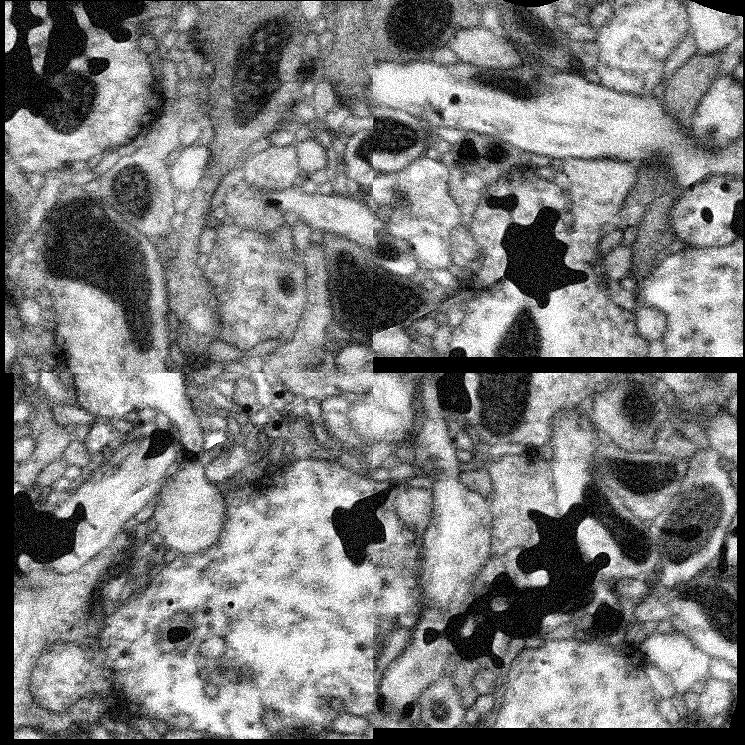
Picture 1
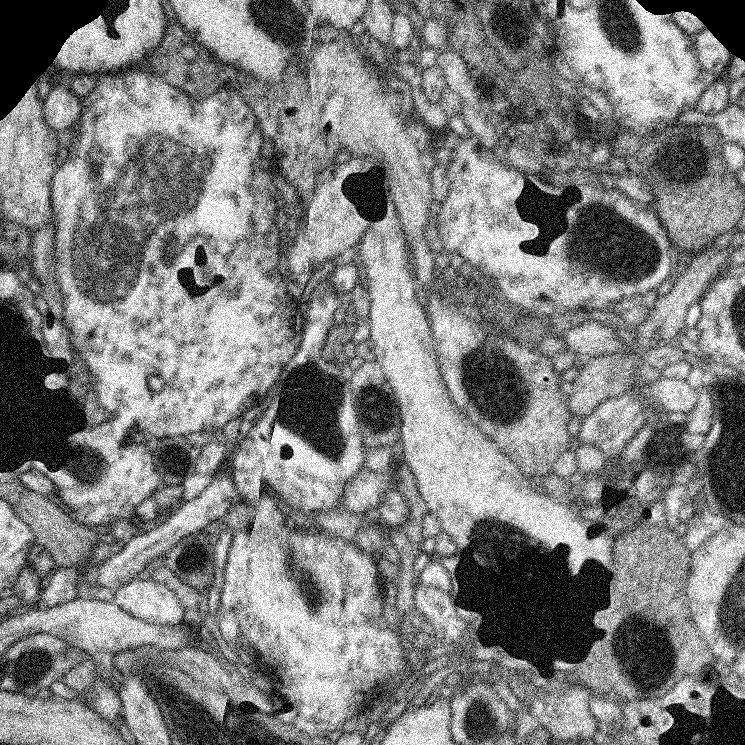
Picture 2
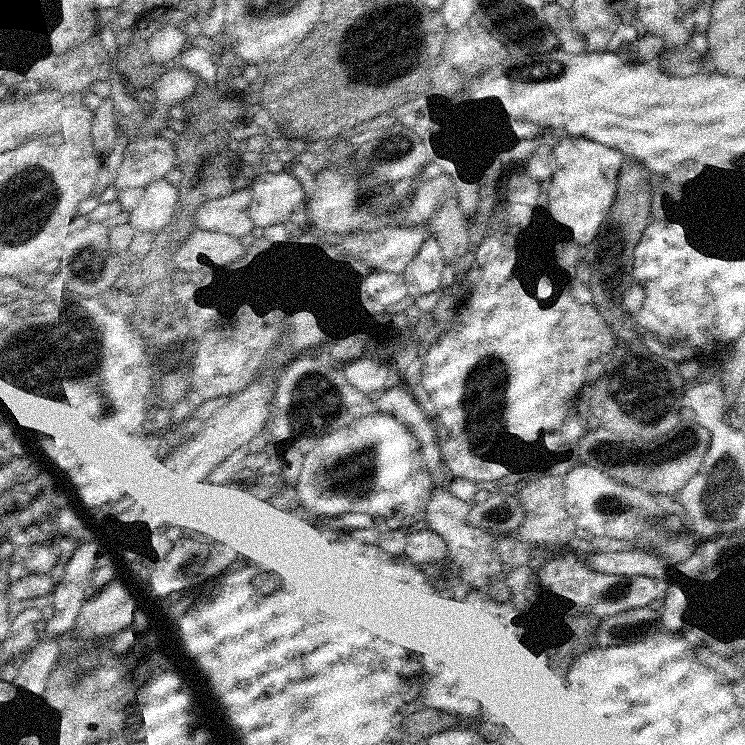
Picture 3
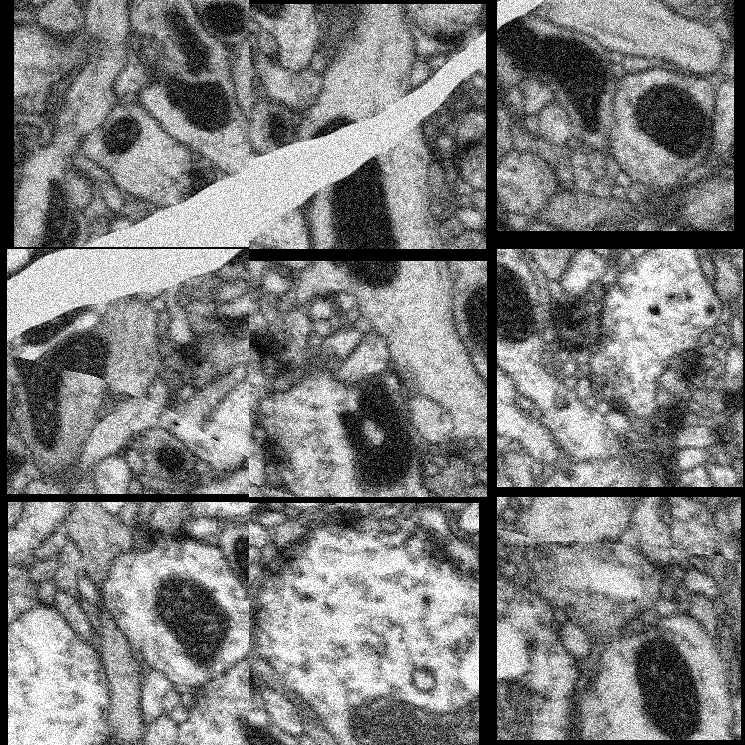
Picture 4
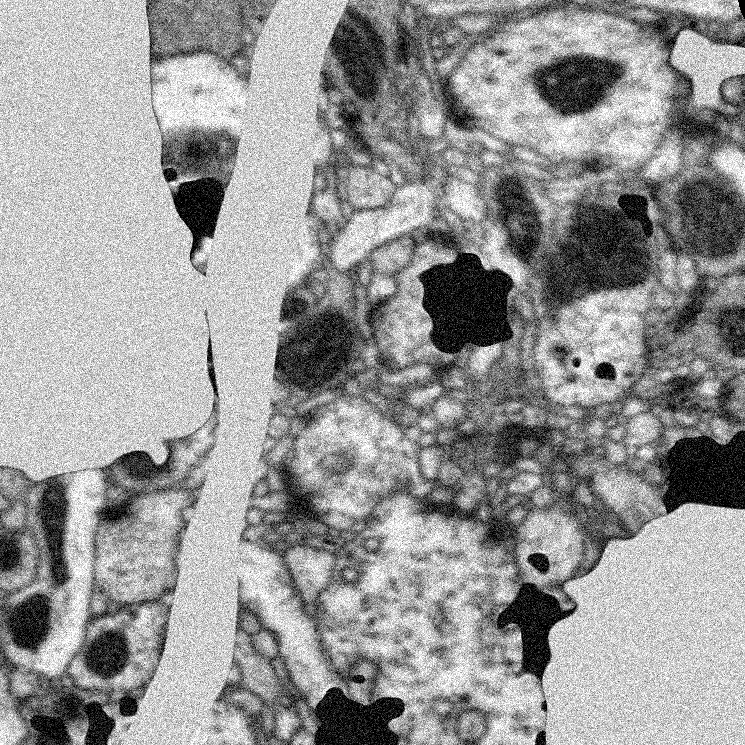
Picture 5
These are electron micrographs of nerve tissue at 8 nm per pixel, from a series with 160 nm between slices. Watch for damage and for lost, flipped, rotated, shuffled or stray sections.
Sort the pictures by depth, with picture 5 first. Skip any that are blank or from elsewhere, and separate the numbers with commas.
5, 1, 3, 2, 4

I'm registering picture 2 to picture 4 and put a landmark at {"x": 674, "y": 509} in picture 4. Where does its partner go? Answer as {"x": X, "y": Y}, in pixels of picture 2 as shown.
{"x": 415, "y": 99}

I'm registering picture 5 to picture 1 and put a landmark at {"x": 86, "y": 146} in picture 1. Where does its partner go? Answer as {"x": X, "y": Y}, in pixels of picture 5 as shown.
{"x": 550, "y": 136}

